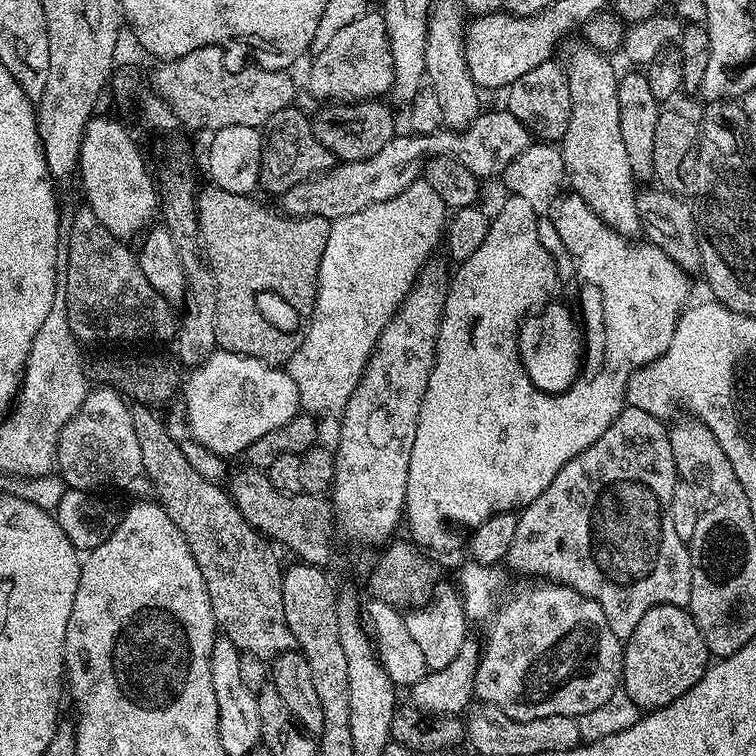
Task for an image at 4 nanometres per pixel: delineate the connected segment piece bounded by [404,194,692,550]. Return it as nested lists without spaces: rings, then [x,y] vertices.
[[[568,194],[563,197],[564,216],[556,220],[556,236],[560,244],[544,245],[540,237],[540,224],[536,221],[537,209],[526,202],[526,198],[509,195],[508,201],[500,208],[497,216],[491,217],[486,234],[486,242],[470,254],[459,265],[460,273],[451,277],[448,297],[444,303],[444,317],[440,319],[440,333],[436,343],[436,365],[432,368],[430,382],[426,386],[424,401],[420,407],[420,421],[416,427],[412,465],[408,471],[404,516],[406,528],[412,531],[411,539],[421,549],[452,548],[456,544],[456,531],[459,528],[471,530],[478,527],[486,518],[499,512],[516,512],[528,507],[538,494],[554,482],[558,470],[566,466],[582,450],[586,450],[618,418],[626,406],[628,381],[634,373],[660,359],[670,346],[676,333],[680,315],[689,307],[688,295],[692,292],[689,273],[683,272],[658,246],[647,242],[633,242],[627,236],[619,236],[615,228],[602,222],[594,210],[580,196]]]

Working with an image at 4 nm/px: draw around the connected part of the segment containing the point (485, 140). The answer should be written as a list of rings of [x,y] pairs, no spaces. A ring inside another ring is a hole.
[[[507,110],[481,111],[478,119],[463,131],[437,130],[431,134],[407,135],[393,136],[392,141],[370,158],[337,163],[327,174],[298,182],[298,186],[279,193],[279,211],[285,216],[321,216],[329,222],[358,214],[358,210],[366,210],[366,206],[386,202],[402,194],[411,184],[421,179],[429,159],[438,156],[451,157],[477,178],[500,178],[510,162],[525,152],[530,143],[530,129],[518,122],[518,118],[514,118],[514,114]]]

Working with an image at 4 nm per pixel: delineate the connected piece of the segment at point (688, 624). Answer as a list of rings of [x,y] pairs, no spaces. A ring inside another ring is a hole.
[[[659,604],[646,610],[646,614],[642,614],[642,622],[638,622],[638,626],[634,626],[634,634],[630,634],[624,644],[622,691],[641,710],[664,708],[682,694],[686,694],[686,690],[690,690],[690,686],[697,684],[709,664],[710,653],[688,609],[679,608],[673,604]]]

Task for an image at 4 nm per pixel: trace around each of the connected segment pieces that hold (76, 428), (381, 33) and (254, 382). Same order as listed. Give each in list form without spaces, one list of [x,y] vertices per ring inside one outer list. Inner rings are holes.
[[[107,386],[93,387],[91,391],[89,391],[87,398],[84,399],[84,404],[80,408],[80,413],[78,413],[77,416],[62,430],[60,442],[56,445],[56,462],[60,480],[62,480],[68,488],[77,488],[83,492],[95,493],[97,490],[104,490],[100,488],[124,488],[127,484],[134,483],[136,479],[141,479],[141,477],[144,476],[142,450],[138,446],[138,434],[134,434],[134,422],[132,421],[129,401],[121,396],[115,388],[109,388]]]
[[[365,11],[350,26],[338,30],[336,37],[330,41],[326,50],[315,53],[316,61],[308,72],[308,88],[317,96],[320,102],[359,102],[373,98],[384,98],[384,95],[391,93],[396,79],[396,66],[392,58],[392,51],[388,45],[388,27],[384,25],[384,17],[379,11]]]
[[[217,350],[200,367],[191,369],[189,376],[192,377],[189,380],[187,377],[182,388],[188,430],[194,439],[202,442],[202,446],[206,446],[206,450],[210,450],[215,456],[239,457],[252,442],[257,442],[258,438],[286,426],[296,416],[301,415],[300,395],[298,386],[294,386],[294,380],[283,367],[267,364],[258,358]]]

